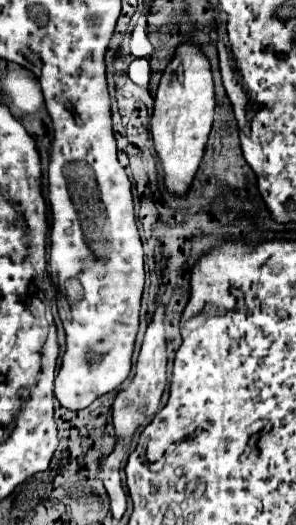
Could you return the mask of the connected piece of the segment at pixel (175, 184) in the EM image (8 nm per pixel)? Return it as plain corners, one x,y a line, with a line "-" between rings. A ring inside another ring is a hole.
188,39
176,47
174,57
170,59
170,63
162,73
154,97
154,115
150,129
156,153
162,161
164,183
176,195
186,193
194,179
194,173
200,165
208,141
208,133
212,129
214,107
216,107
216,95
214,95
210,61
204,55
202,47

